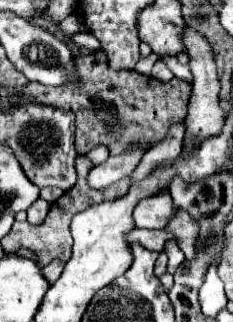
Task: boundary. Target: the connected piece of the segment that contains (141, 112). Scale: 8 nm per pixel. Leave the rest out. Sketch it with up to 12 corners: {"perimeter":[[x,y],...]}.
{"perimeter":[[79,54],[77,82],[17,98],[71,110],[75,148],[155,146],[187,116],[191,84],[115,72]]}

